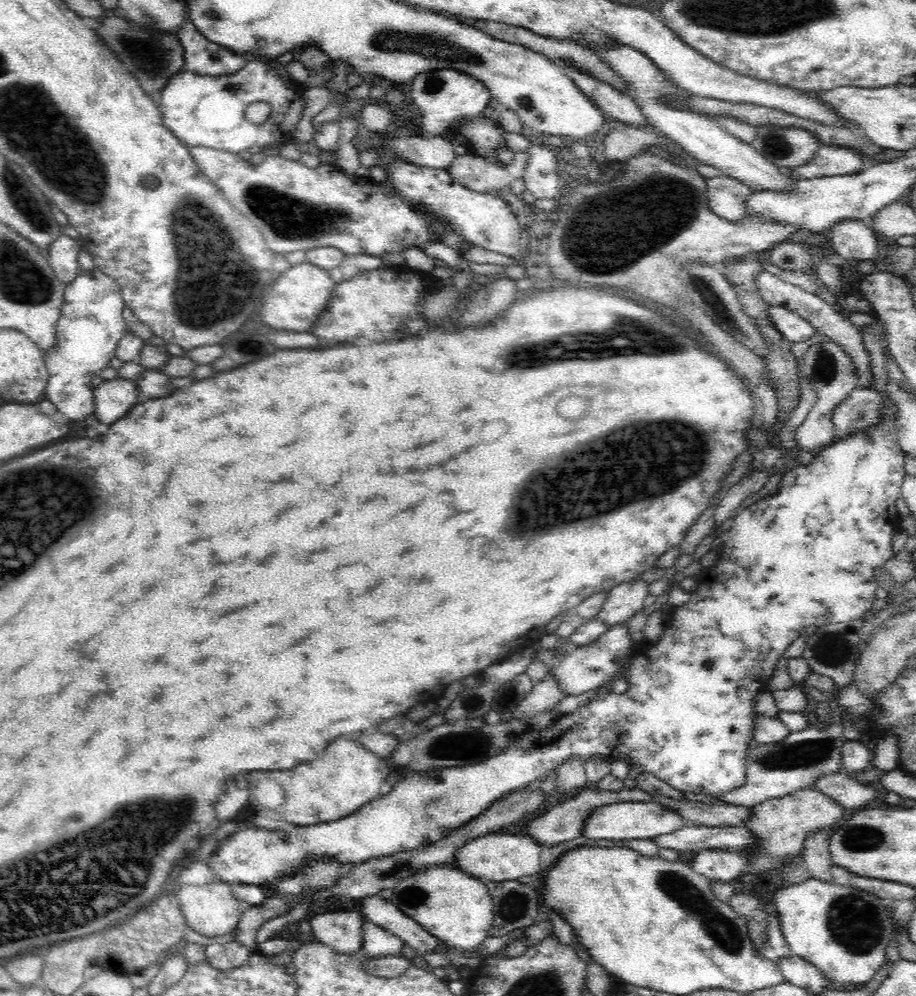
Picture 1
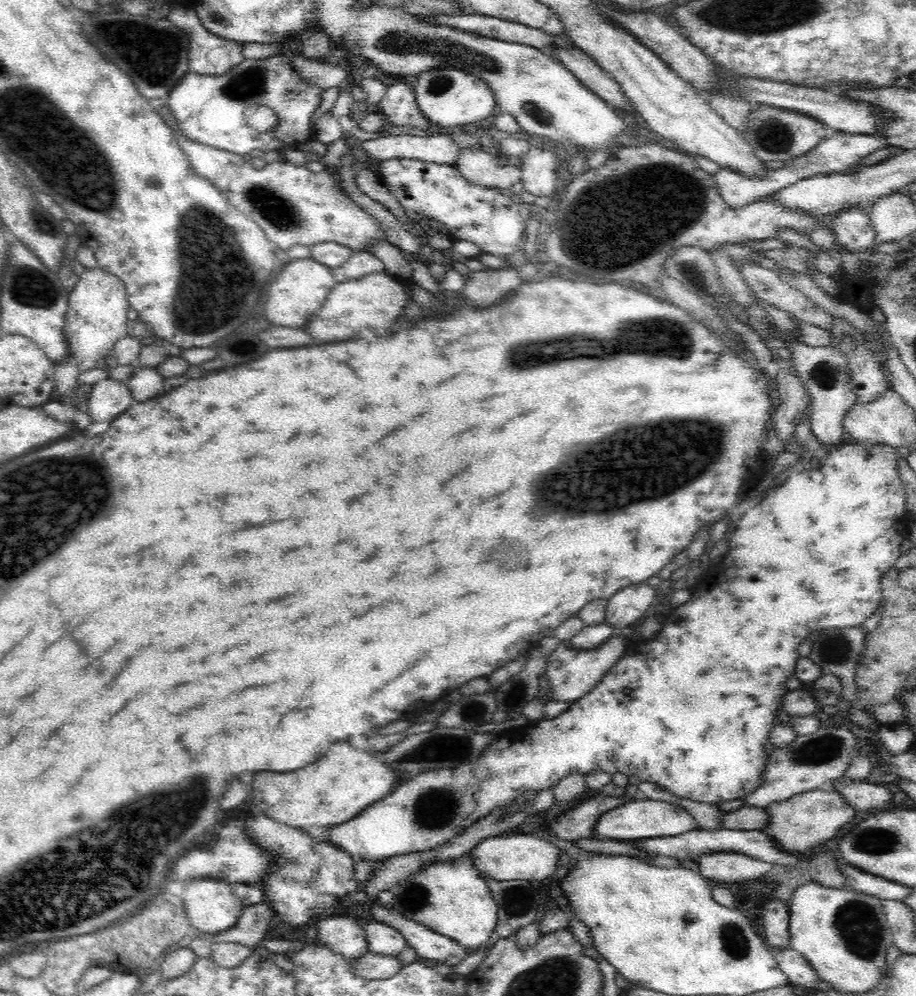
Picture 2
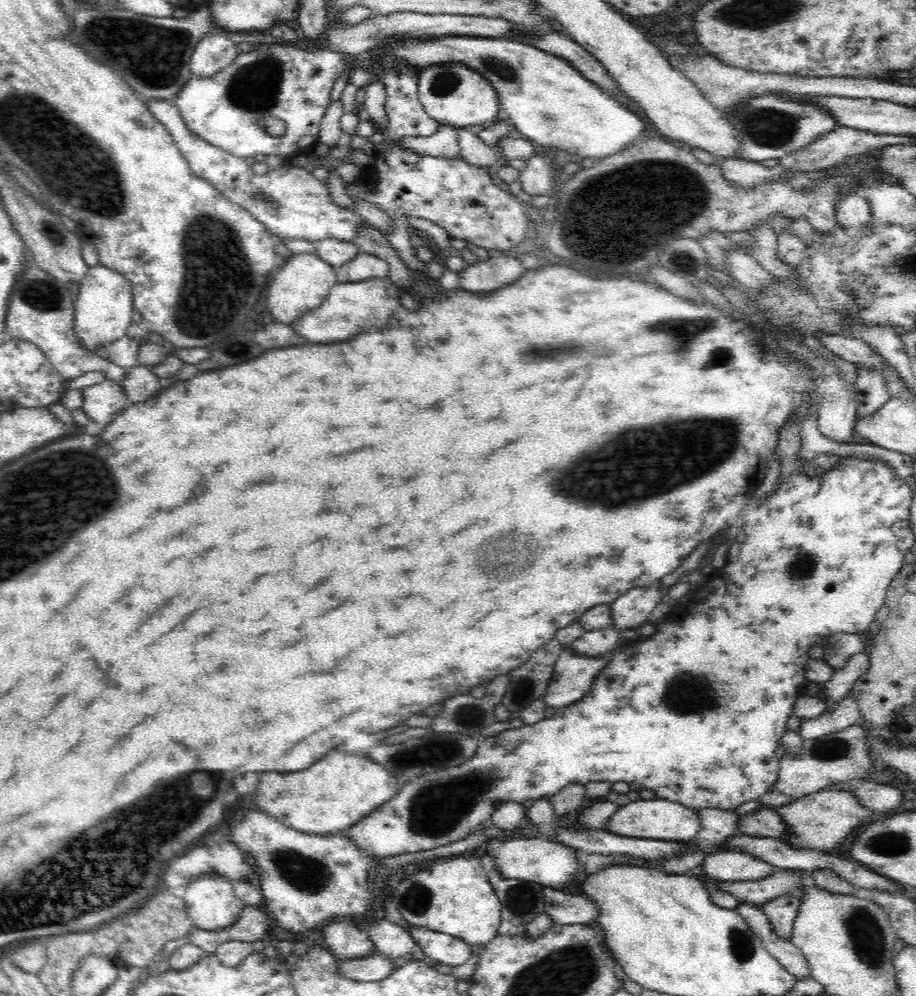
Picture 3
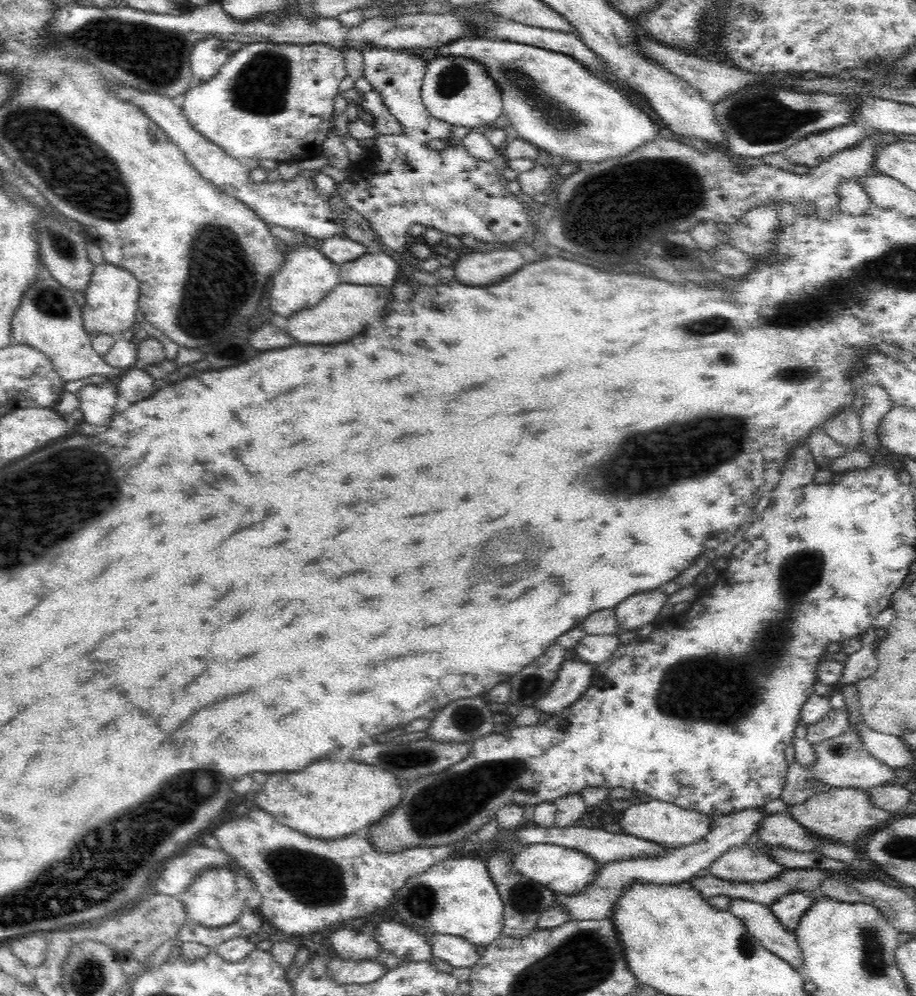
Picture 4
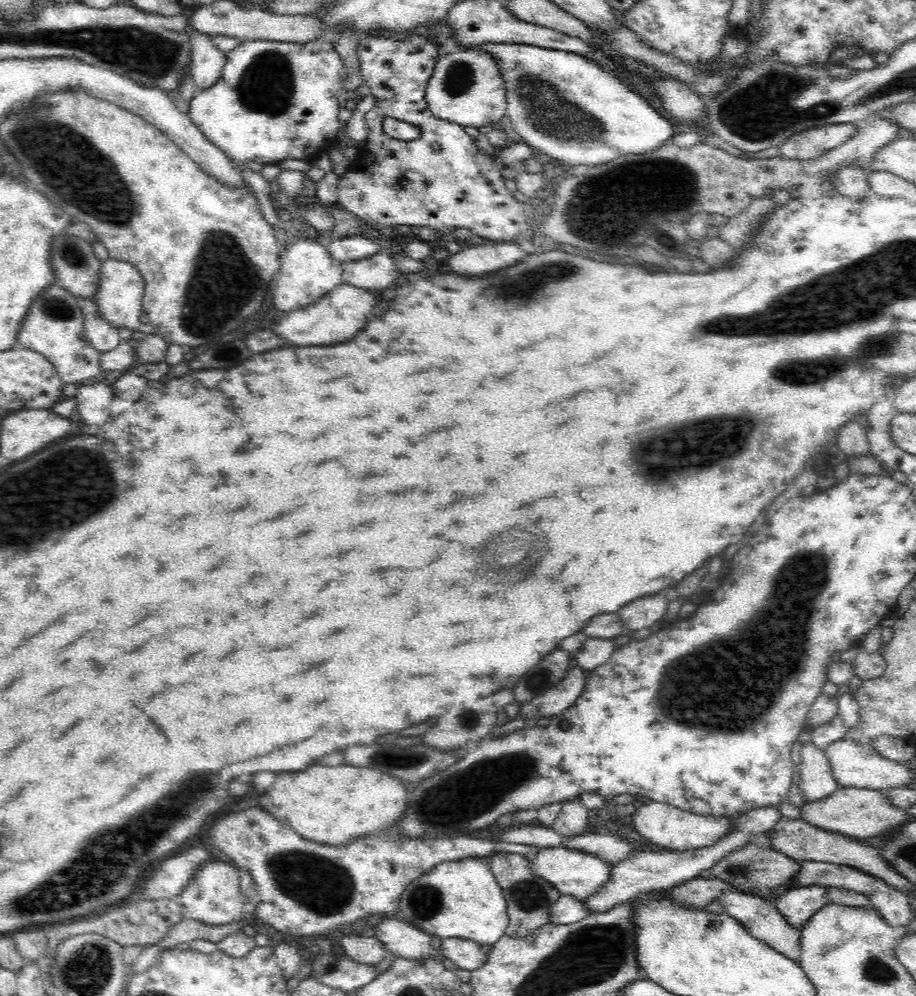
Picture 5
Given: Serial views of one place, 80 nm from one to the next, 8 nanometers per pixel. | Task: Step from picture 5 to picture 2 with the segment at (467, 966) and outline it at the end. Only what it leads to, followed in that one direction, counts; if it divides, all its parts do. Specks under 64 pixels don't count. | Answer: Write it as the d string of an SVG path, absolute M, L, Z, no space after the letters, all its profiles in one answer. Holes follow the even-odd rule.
M375 901L371 915L373 920L398 929L406 937L408 946L414 948L418 957L431 958L439 964L447 964L450 967L460 964L467 957L467 948L458 944L456 940L434 932L415 920L404 918L392 906L384 906Z

